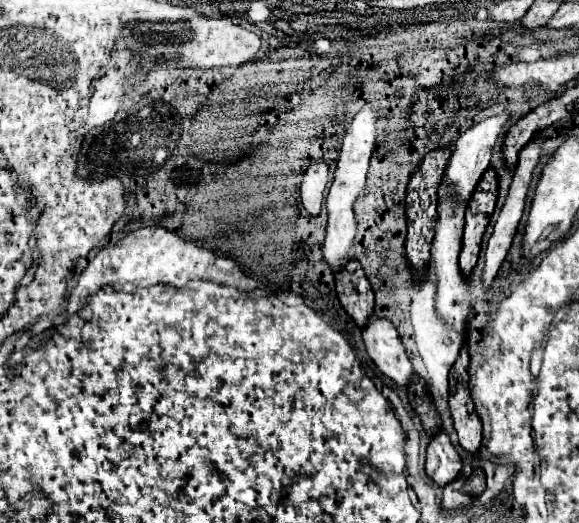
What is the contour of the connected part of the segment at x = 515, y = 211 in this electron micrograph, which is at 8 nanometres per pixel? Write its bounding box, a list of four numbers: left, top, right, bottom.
[484,168,532,288]

